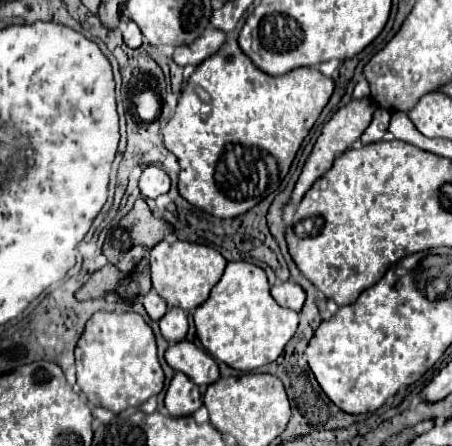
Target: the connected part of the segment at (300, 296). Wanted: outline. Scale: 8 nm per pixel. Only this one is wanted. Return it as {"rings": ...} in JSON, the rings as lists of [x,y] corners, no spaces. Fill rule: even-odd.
{"rings":[[[284,281],[284,283],[276,283],[272,287],[272,297],[282,305],[282,307],[288,307],[288,309],[294,309],[294,311],[300,311],[304,301],[306,301],[306,293],[300,285],[292,283],[292,281]]]}

